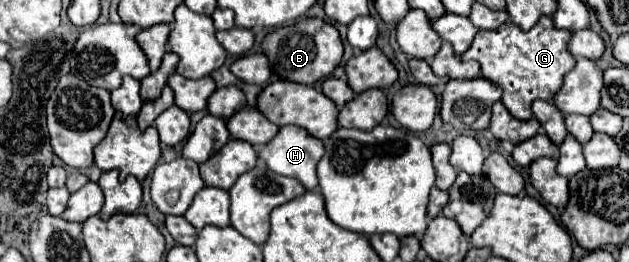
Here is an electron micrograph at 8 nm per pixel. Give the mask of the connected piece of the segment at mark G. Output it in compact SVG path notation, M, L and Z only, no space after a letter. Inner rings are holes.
M541 16L541 20L529 32L505 22L495 30L479 30L471 48L461 58L477 60L481 64L483 78L503 88L501 102L511 116L517 120L529 120L533 100L551 102L561 90L563 78L573 70L577 60L569 52L569 40L571 34L567 30L557 30L551 22L551 16Z

